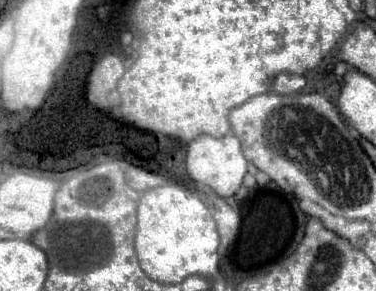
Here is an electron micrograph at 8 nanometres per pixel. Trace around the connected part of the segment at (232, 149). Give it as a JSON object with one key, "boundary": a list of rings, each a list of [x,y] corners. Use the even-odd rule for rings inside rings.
{"boundary":[[[199,135],[187,147],[185,169],[187,169],[187,175],[195,183],[209,185],[221,197],[231,197],[241,187],[241,181],[247,173],[247,159],[243,155],[243,147],[235,135],[225,135],[225,137]]]}

